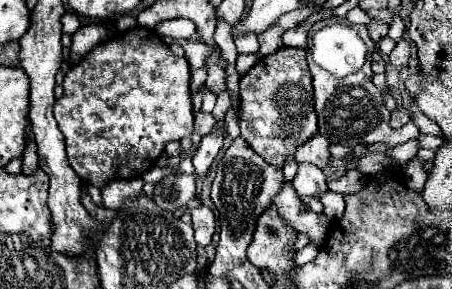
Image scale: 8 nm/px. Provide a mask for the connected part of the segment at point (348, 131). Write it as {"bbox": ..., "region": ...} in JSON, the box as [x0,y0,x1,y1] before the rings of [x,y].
{"bbox":[307,25,419,147],"region":[[[363,25],[358,26],[358,34],[368,47],[368,53],[365,65],[347,77],[333,77],[329,71],[321,69],[311,55],[307,55],[309,61],[309,69],[311,69],[311,77],[313,77],[313,91],[315,91],[315,111],[319,117],[319,133],[323,137],[327,137],[331,143],[339,143],[339,145],[347,145],[347,147],[355,147],[359,143],[377,143],[383,141],[389,147],[397,145],[397,143],[405,143],[411,139],[417,139],[419,131],[415,127],[415,131],[409,129],[391,129],[389,127],[389,109],[385,107],[383,95],[381,91],[373,85],[371,77],[371,55],[375,50],[375,44],[369,37],[367,28]]]}

